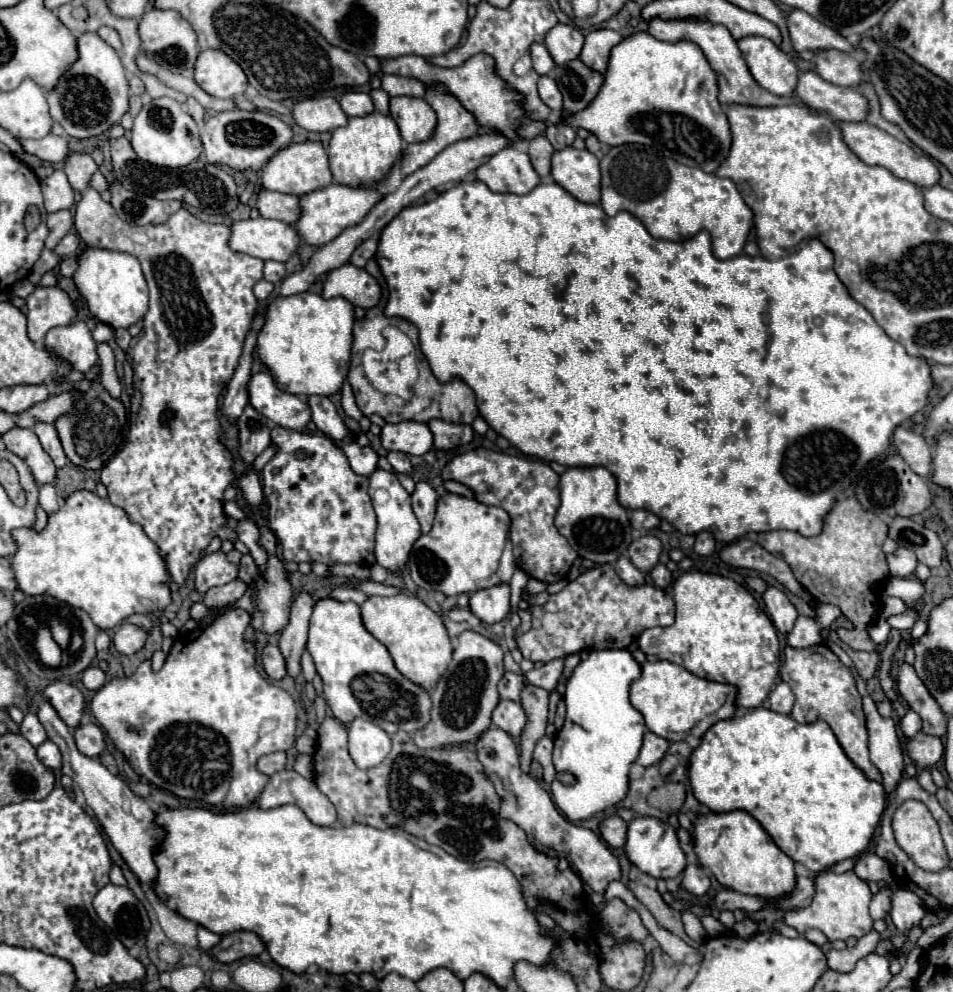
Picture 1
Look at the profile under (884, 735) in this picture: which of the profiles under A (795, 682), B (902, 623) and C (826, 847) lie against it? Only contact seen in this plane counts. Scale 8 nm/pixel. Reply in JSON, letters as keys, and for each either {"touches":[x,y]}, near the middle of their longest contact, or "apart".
{"A":{"touches":[867,731]},"B":"apart","C":{"touches":[884,789]}}

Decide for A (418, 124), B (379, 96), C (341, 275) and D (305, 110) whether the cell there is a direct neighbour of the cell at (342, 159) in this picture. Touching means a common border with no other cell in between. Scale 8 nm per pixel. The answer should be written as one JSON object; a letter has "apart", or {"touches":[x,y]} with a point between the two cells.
{"A":{"touches":[398,129]},"B":{"touches":[382,113]},"C":"apart","D":{"touches":[341,126]}}

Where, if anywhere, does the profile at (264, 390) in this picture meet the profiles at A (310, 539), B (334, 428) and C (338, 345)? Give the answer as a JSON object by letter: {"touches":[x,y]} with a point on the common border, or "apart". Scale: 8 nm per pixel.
{"A":{"touches":[288,428]},"B":{"touches":[310,408]},"C":{"touches":[280,387]}}

